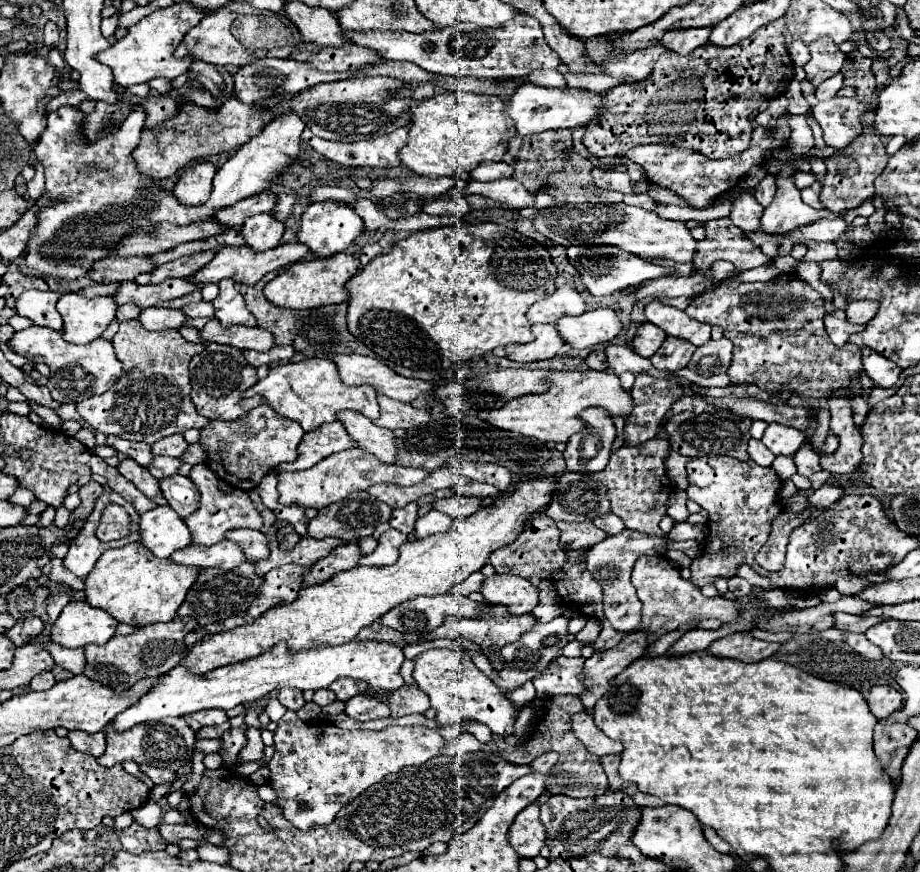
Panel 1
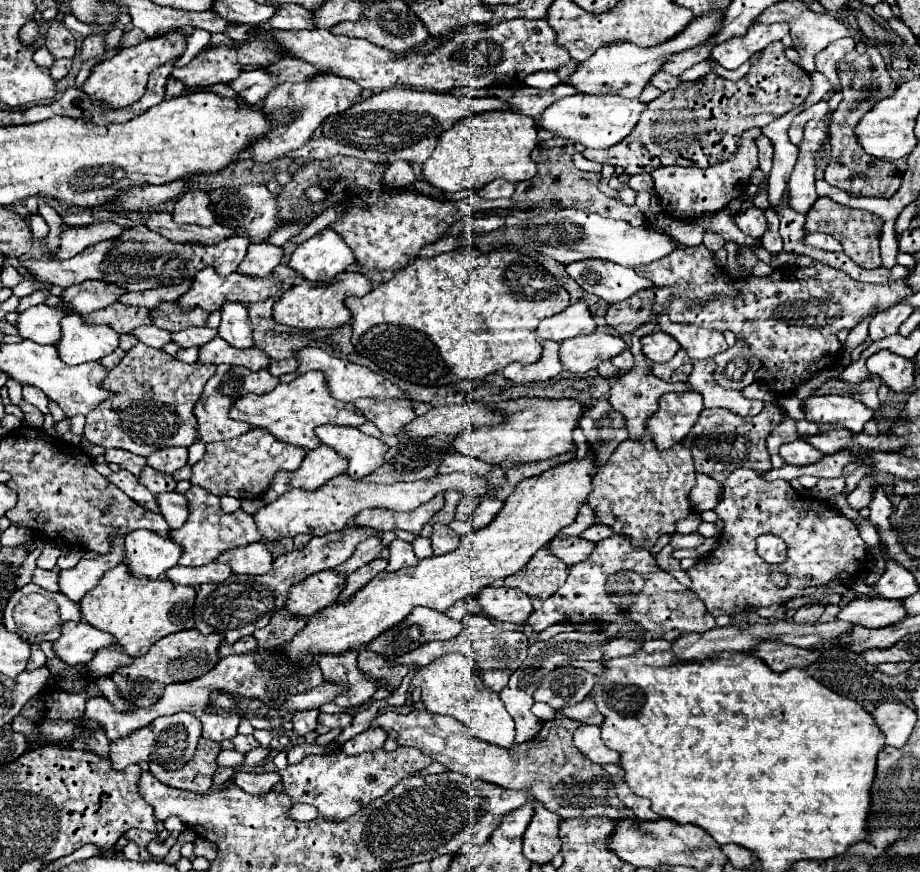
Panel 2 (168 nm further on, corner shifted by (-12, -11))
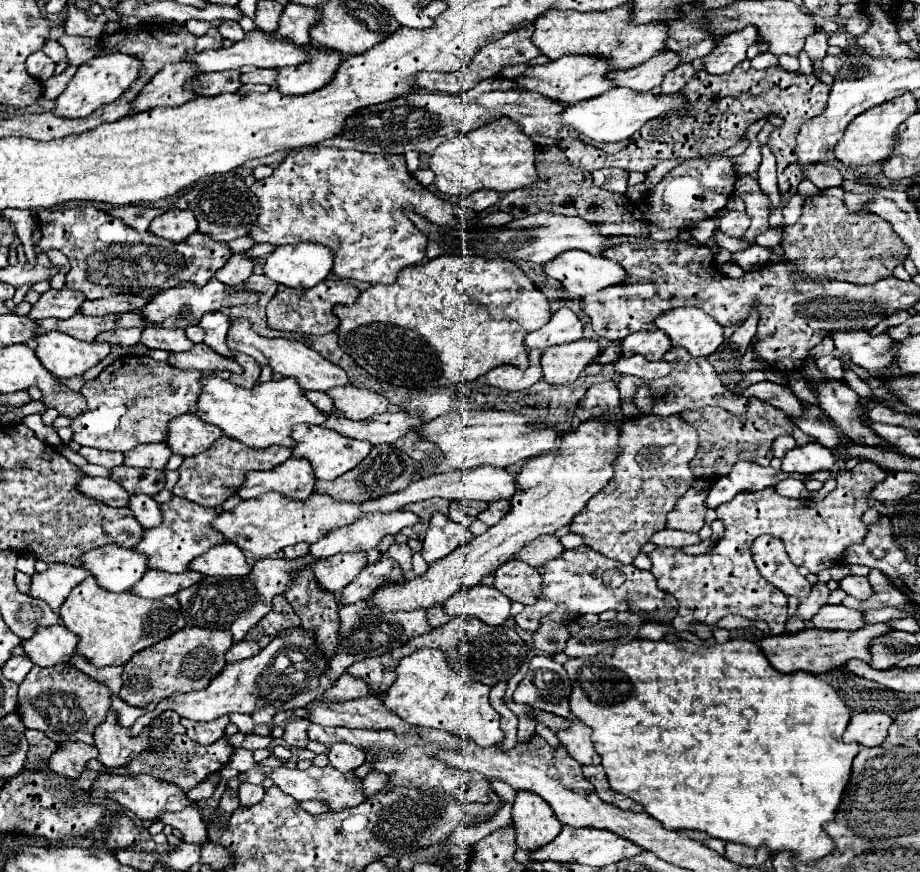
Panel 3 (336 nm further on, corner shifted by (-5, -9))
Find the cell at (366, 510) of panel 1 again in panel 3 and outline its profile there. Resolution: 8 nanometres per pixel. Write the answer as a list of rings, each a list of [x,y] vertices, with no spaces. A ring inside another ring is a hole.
[[[312,554],[300,556],[300,558],[260,558],[254,566],[252,572],[248,574],[248,580],[254,586],[246,586],[246,576],[244,578],[204,578],[202,582],[194,584],[192,588],[184,588],[178,594],[184,618],[188,626],[196,628],[212,628],[212,630],[228,630],[232,632],[234,642],[242,640],[246,632],[256,626],[270,610],[272,610],[272,600],[278,594],[284,594],[292,582],[294,574],[310,568],[316,562]]]

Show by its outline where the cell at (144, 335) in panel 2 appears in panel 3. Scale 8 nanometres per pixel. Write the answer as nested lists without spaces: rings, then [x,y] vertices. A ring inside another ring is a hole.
[[[128,328],[128,330],[108,330],[102,332],[96,340],[104,340],[104,342],[114,342],[114,344],[122,344],[122,346],[136,346],[140,344],[140,336],[142,336],[144,328]]]

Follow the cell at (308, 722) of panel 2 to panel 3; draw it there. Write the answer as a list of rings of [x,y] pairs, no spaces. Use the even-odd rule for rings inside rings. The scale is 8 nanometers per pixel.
[[[294,718],[286,724],[284,728],[284,742],[288,746],[294,746],[294,748],[304,748],[306,742],[308,742],[308,736],[306,736],[306,726],[308,726],[308,718]]]

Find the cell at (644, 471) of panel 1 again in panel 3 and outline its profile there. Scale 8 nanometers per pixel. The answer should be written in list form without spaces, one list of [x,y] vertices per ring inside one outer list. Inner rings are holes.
[[[640,416],[628,418],[620,432],[620,454],[614,462],[614,478],[606,484],[602,492],[592,496],[582,512],[578,512],[570,524],[570,530],[584,536],[584,544],[596,548],[604,556],[610,556],[622,564],[632,564],[642,546],[652,538],[654,532],[666,528],[666,514],[676,506],[676,502],[692,486],[694,474],[690,470],[690,460],[698,448],[696,430],[686,424],[680,416]]]

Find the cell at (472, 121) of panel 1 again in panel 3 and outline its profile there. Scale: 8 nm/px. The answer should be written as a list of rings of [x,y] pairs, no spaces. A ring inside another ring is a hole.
[[[506,116],[468,134],[460,134],[442,142],[430,156],[428,168],[436,174],[434,184],[438,190],[458,198],[466,198],[480,188],[492,188],[506,194],[538,180],[534,166],[534,142],[522,132],[518,124],[512,124]]]

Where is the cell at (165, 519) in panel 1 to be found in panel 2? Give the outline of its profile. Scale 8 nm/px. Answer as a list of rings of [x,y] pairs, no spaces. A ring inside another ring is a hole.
[[[135,530],[125,536],[123,564],[135,578],[161,578],[181,558],[181,546],[167,536],[149,530]]]

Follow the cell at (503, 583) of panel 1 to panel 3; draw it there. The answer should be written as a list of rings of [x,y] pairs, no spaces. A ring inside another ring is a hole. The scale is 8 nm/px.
[[[472,586],[472,588],[460,588],[452,598],[444,602],[446,614],[454,616],[476,616],[484,624],[490,626],[500,626],[510,618],[510,606],[512,600],[504,596],[498,588],[494,586]]]

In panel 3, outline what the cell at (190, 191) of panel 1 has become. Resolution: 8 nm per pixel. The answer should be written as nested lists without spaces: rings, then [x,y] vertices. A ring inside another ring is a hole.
[[[168,208],[160,216],[156,216],[150,224],[150,232],[156,236],[162,236],[172,242],[186,240],[192,232],[198,230],[198,222],[192,214],[192,210],[178,210],[178,208]]]

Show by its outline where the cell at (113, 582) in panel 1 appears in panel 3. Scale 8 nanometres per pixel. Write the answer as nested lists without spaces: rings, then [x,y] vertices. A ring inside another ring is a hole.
[[[94,576],[82,580],[66,598],[58,610],[64,626],[80,636],[78,654],[92,660],[96,666],[124,666],[136,652],[168,638],[186,626],[186,620],[180,612],[180,602],[174,594],[164,598],[140,598],[132,592],[108,592],[98,586]]]

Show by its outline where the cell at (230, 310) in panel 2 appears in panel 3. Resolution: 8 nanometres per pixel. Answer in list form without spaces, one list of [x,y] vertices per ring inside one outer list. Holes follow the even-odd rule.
[[[208,312],[202,316],[200,326],[206,330],[204,344],[208,344],[214,352],[222,356],[230,356],[232,350],[226,344],[226,334],[230,330],[230,318],[222,312]]]

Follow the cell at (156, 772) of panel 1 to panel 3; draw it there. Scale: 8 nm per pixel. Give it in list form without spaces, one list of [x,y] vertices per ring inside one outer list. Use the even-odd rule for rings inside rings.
[[[182,734],[182,736],[174,736],[174,740],[166,752],[144,752],[144,756],[132,760],[132,764],[128,764],[128,774],[152,774],[156,778],[164,778],[164,780],[176,784],[184,792],[190,792],[196,784],[206,780],[210,774],[222,770],[226,766],[228,758],[232,756],[232,750],[234,748],[224,738],[216,740],[214,744],[202,746],[194,740],[190,740],[186,734]]]

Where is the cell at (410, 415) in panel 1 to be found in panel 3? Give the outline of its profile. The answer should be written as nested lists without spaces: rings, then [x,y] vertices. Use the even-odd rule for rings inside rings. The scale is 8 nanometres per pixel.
[[[348,386],[348,388],[332,388],[332,392],[326,392],[334,406],[352,420],[368,420],[376,414],[386,412],[388,408],[388,398],[384,398],[382,394],[364,390],[364,388],[356,388],[356,386]]]

